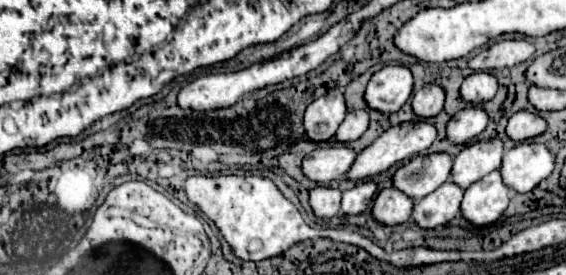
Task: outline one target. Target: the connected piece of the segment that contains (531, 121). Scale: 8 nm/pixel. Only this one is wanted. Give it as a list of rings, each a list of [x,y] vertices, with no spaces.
[[[521,110],[519,114],[513,114],[509,118],[505,134],[511,140],[521,142],[521,140],[529,140],[529,138],[535,138],[535,136],[543,134],[545,128],[547,128],[547,122],[539,114],[531,114],[531,112]]]

